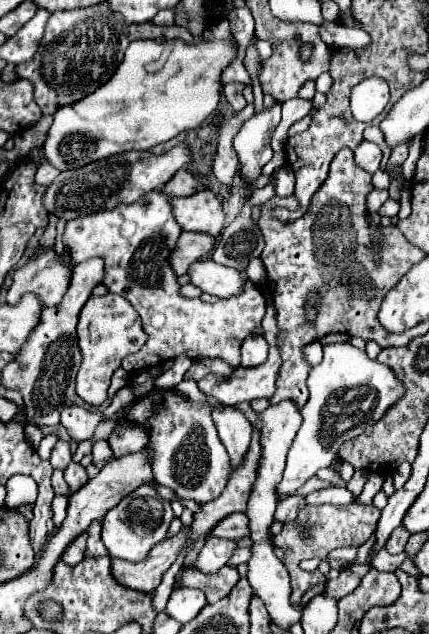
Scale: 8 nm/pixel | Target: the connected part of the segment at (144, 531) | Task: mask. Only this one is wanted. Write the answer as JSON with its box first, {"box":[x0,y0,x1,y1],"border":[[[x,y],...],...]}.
{"box":[101,485,173,563],"border":[[[141,485],[133,493],[125,495],[121,499],[121,503],[115,505],[113,509],[109,509],[107,515],[103,517],[101,537],[103,537],[103,543],[109,551],[109,557],[131,561],[131,563],[147,559],[149,551],[159,541],[163,541],[167,537],[167,529],[169,529],[171,519],[173,519],[173,511],[171,511],[169,501],[159,497],[153,487]]]}

